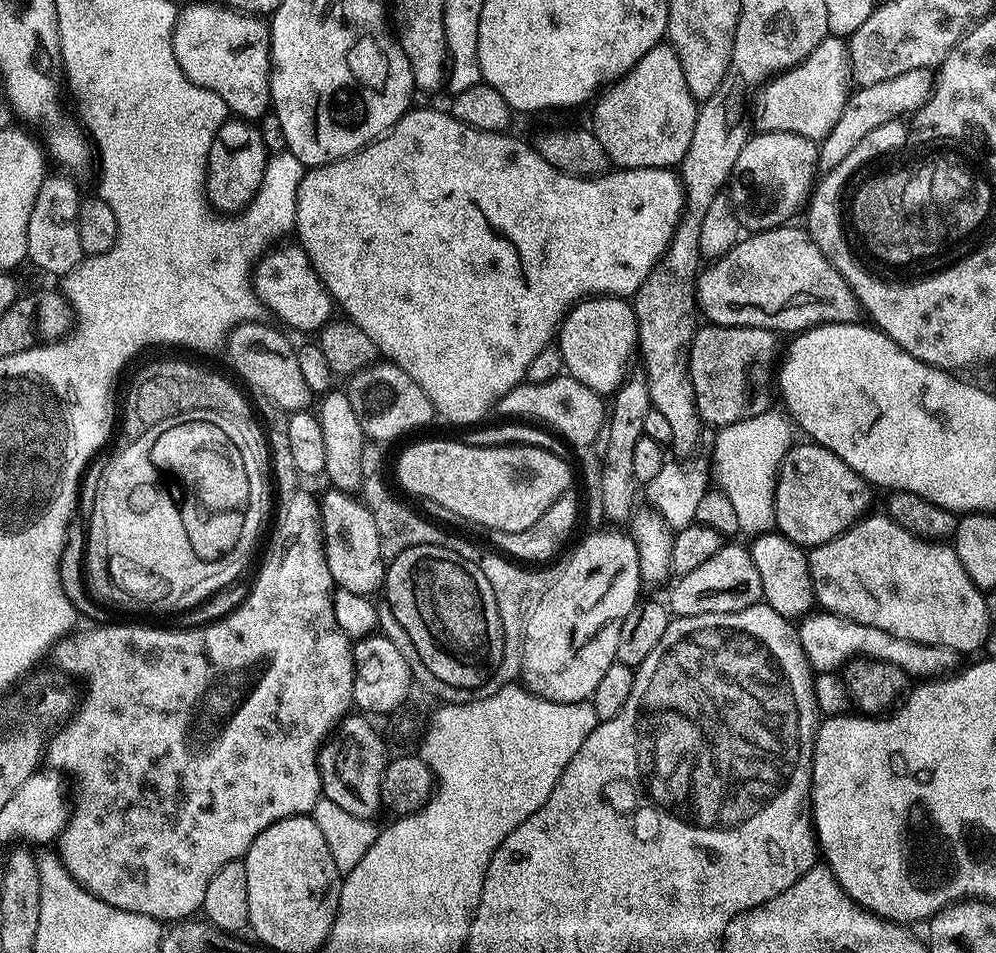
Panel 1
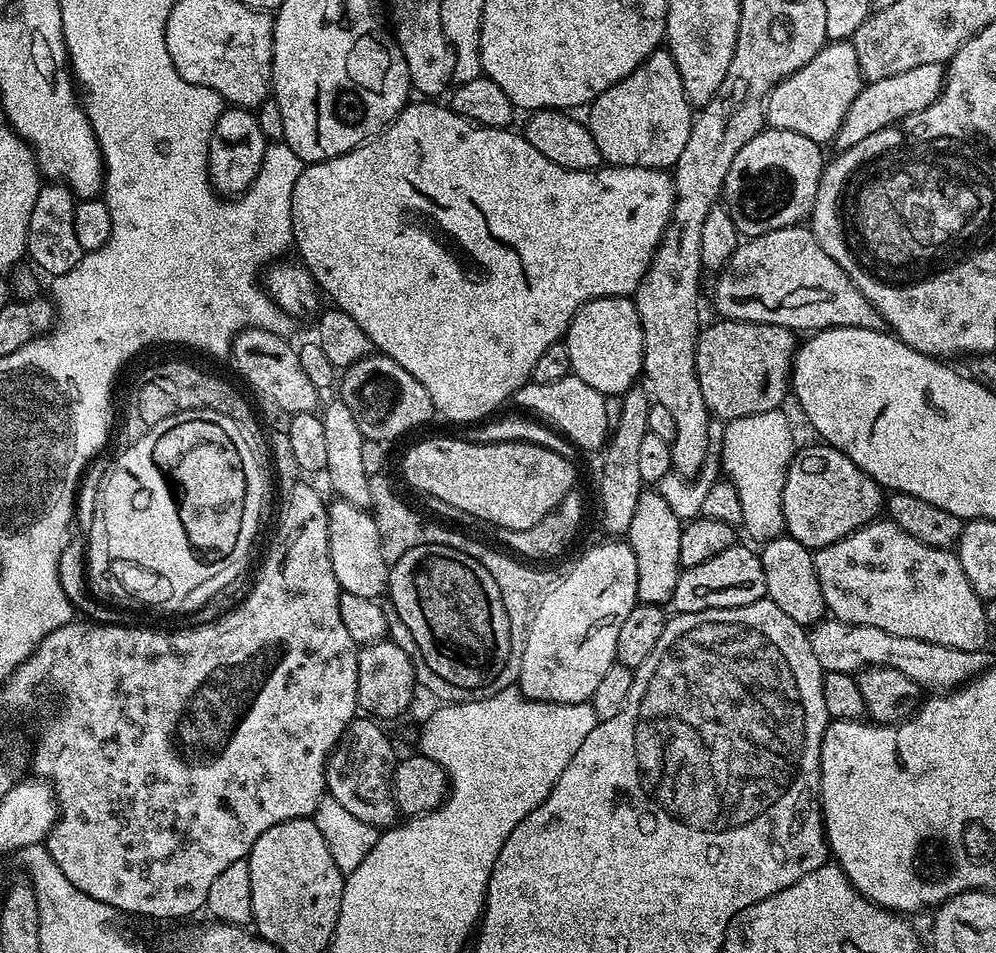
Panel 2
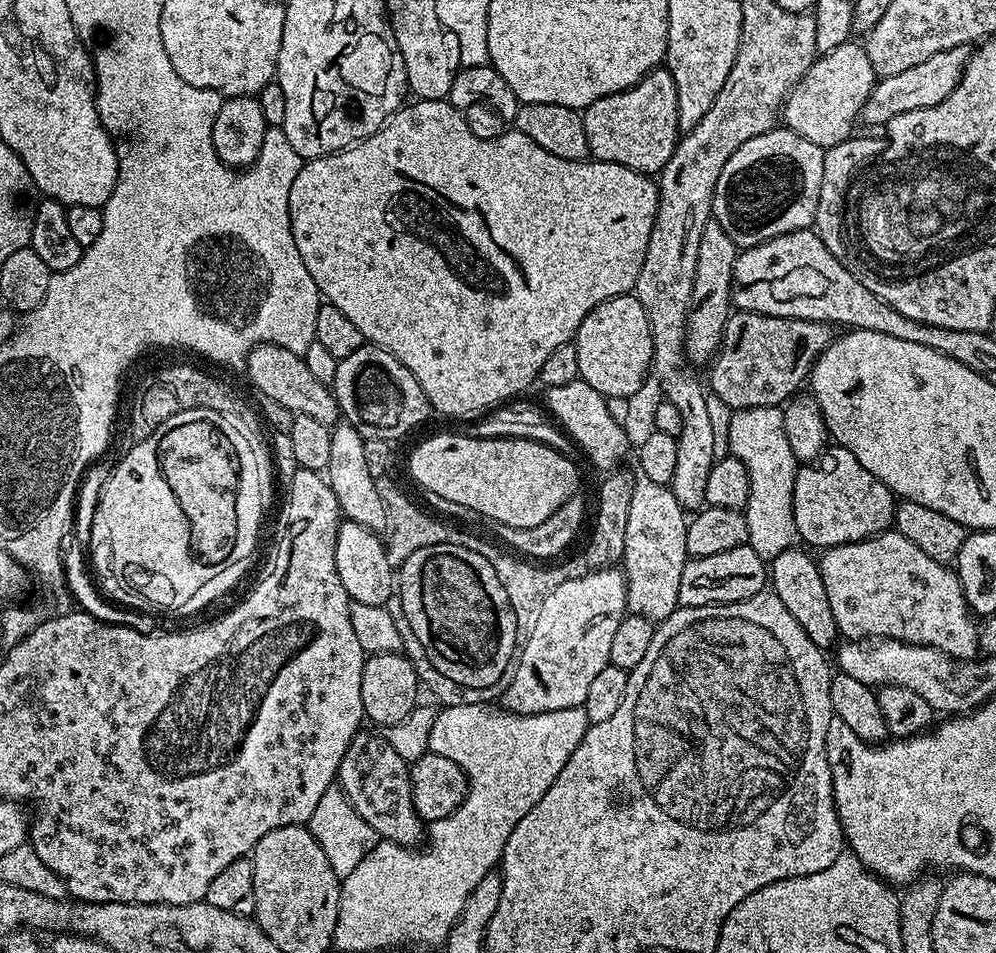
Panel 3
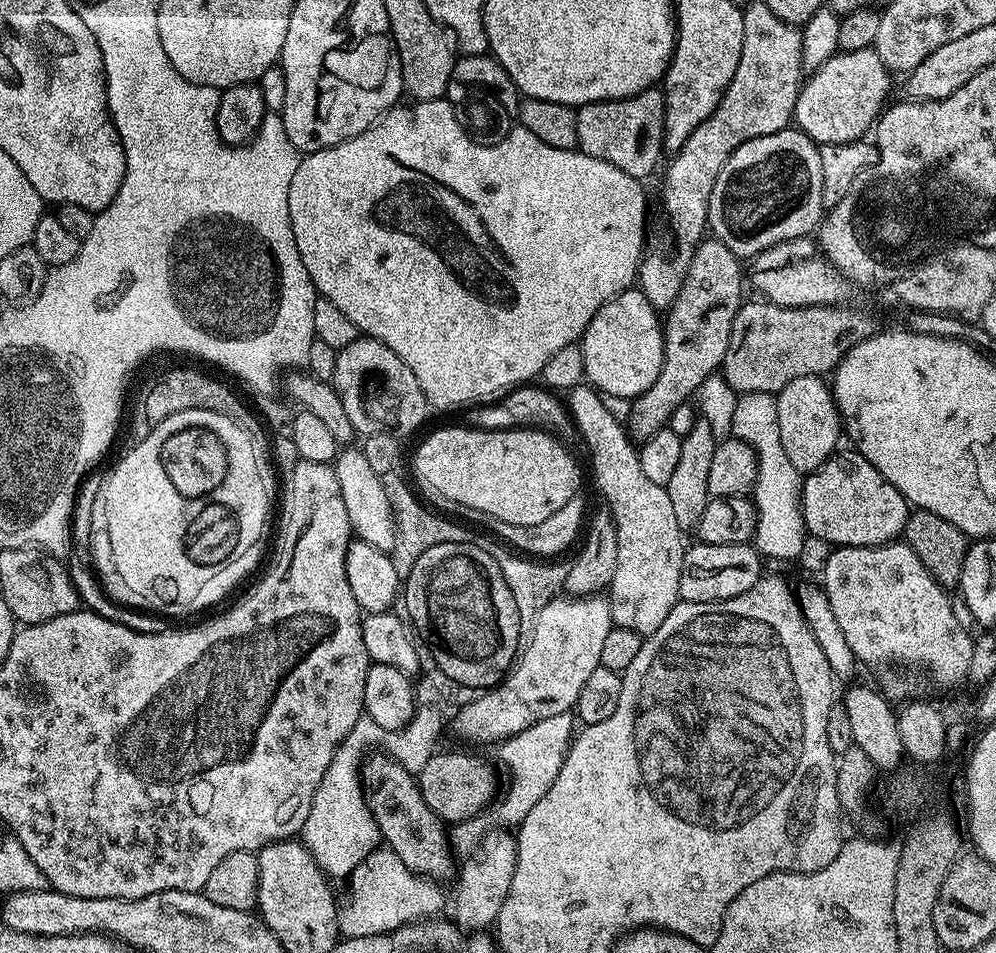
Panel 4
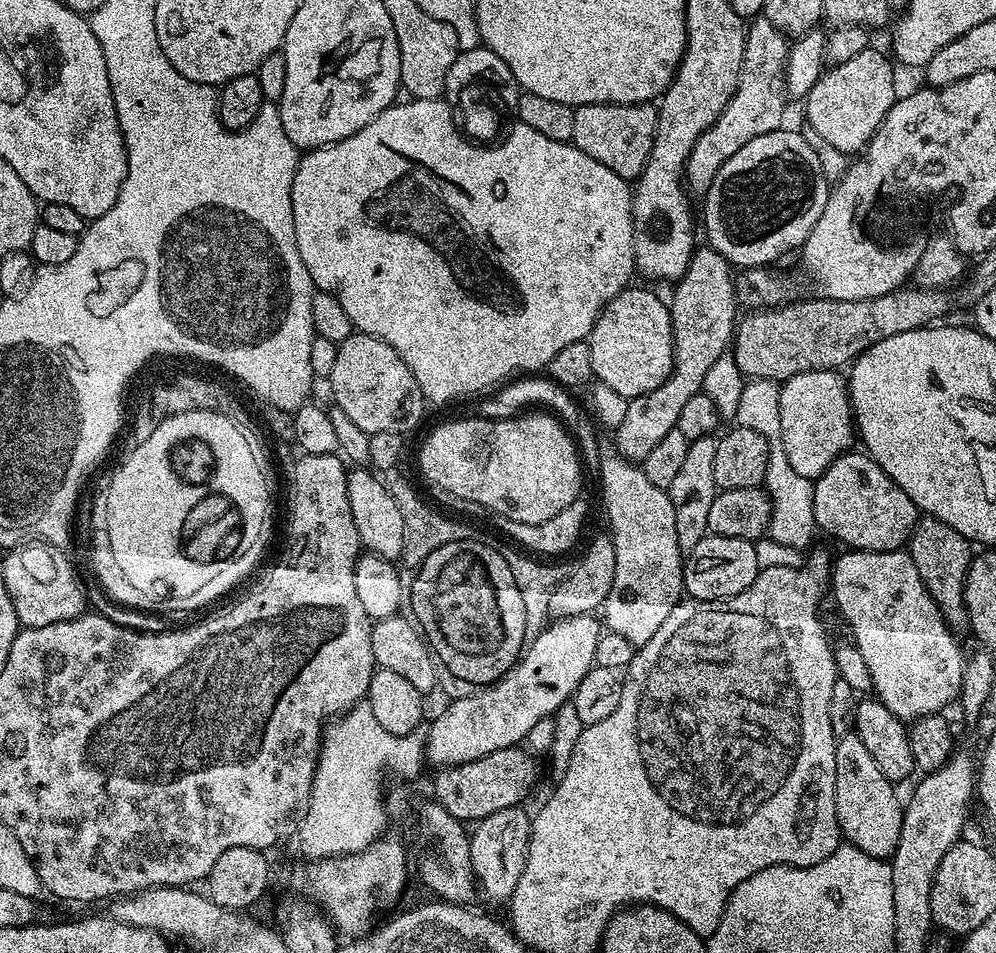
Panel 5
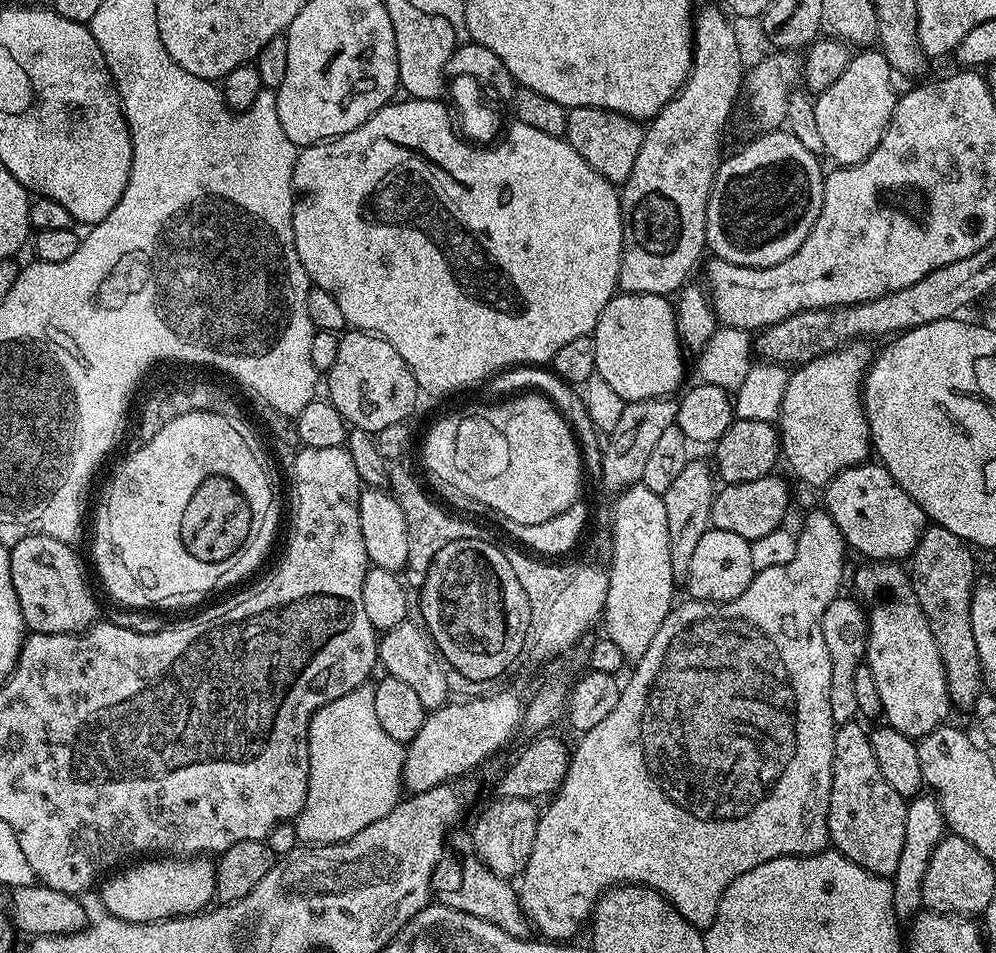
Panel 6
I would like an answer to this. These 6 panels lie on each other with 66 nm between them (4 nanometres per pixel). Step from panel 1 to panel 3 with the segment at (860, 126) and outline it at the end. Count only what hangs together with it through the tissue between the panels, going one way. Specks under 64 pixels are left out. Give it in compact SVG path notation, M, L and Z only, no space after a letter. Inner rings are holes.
M969 45L954 46L950 50L933 54L931 58L926 58L926 62L921 62L911 70L879 77L874 90L870 92L870 98L866 98L866 106L862 106L860 120L887 126L890 118L898 118L898 114L906 114L906 110L926 110L926 106L938 106L938 102L950 98L950 90L958 86L968 65L969 55Z

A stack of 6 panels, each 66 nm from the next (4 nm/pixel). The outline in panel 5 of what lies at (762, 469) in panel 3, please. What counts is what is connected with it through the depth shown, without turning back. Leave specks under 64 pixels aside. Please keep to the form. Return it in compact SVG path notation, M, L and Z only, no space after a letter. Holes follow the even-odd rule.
M748 380L738 402L735 423L746 430L758 430L758 434L762 434L762 438L768 440L768 461L762 485L768 494L770 505L767 539L782 542L782 546L804 550L811 542L812 535L817 535L818 532L814 518L813 481L802 478L802 474L797 474L794 466L790 466L790 458L786 458L786 450L782 450L780 441L782 417L778 415L779 401L780 384L777 381Z

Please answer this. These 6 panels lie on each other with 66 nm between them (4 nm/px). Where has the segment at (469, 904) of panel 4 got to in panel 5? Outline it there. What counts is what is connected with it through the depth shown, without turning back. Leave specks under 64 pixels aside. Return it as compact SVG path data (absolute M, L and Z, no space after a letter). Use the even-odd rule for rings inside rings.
M520 806L503 808L479 821L471 829L468 845L472 874L476 878L479 891L484 891L484 896L488 900L511 901L518 886L518 878L522 878L532 829L532 816L524 813L522 809Z

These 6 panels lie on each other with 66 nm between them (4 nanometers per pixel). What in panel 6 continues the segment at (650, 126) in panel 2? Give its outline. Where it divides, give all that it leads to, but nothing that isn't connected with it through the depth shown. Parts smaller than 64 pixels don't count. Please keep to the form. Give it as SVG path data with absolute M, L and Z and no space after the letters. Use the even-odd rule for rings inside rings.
M581 108L568 109L566 118L566 130L564 136L568 144L602 174L611 184L623 186L626 178L630 178L630 170L634 170L634 162L638 159L638 150L642 150L642 138L645 125L639 120L632 120L629 116L623 116L617 112L611 112L605 108Z

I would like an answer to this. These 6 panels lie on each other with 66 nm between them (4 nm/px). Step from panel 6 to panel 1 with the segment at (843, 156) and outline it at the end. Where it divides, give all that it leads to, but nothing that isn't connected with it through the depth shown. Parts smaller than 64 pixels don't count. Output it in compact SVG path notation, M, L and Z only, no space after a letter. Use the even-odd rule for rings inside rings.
M829 35L800 64L772 77L755 93L756 128L762 132L789 132L821 141L842 115L850 95L848 45L841 37Z

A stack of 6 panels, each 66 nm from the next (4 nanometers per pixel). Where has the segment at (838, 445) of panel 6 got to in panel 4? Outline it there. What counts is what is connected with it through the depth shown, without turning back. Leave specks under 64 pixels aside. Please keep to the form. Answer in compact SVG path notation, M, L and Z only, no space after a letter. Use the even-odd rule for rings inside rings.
M807 376L806 378L794 378L794 382L786 382L782 390L775 393L776 405L778 406L778 434L782 437L782 446L787 456L801 474L807 474L818 470L822 462L826 462L837 451L836 444L842 440L842 421L840 411L836 409L836 400L832 397L830 384L824 376Z

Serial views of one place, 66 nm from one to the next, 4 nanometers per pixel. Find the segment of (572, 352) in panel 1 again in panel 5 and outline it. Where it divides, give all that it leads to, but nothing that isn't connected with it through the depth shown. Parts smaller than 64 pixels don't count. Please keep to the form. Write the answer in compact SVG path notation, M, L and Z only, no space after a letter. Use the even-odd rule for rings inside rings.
M629 286L600 312L588 335L593 377L627 398L658 390L672 369L672 313L648 288Z

